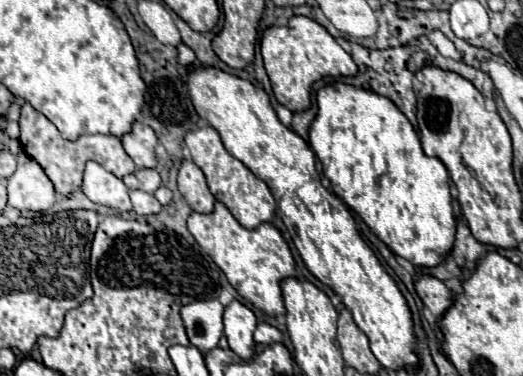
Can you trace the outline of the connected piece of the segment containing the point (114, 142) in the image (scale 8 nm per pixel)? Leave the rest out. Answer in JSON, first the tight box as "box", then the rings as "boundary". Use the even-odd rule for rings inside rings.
{"box":[19,102,135,197],"boundary":[[[25,102],[21,106],[19,127],[21,127],[21,147],[23,151],[33,157],[47,173],[47,177],[53,181],[57,193],[61,193],[63,197],[67,197],[71,191],[79,189],[81,185],[81,177],[83,177],[83,167],[89,159],[97,161],[99,165],[103,165],[107,171],[111,171],[117,177],[125,177],[127,173],[135,171],[135,163],[131,161],[131,157],[125,153],[121,139],[119,137],[111,137],[111,135],[83,135],[77,137],[75,141],[67,141],[59,135],[57,127],[37,109],[34,109],[29,103]]]}

